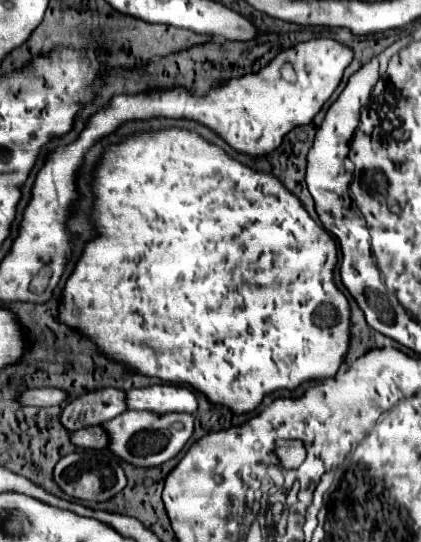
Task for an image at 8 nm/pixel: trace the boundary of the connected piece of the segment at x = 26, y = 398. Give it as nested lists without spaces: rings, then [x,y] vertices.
[[[41,388],[41,390],[27,390],[21,394],[21,404],[25,406],[59,406],[67,400],[67,392],[59,388]]]

